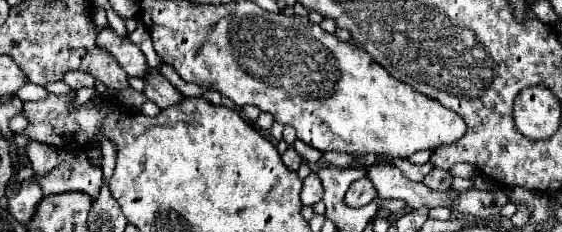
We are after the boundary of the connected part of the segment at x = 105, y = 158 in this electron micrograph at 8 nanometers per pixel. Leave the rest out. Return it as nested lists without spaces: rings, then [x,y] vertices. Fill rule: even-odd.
[[[102,135],[100,149],[102,149],[102,171],[104,171],[104,179],[108,181],[112,177],[112,173],[114,173],[114,167],[116,167],[116,147],[114,147],[112,141],[108,141]]]

